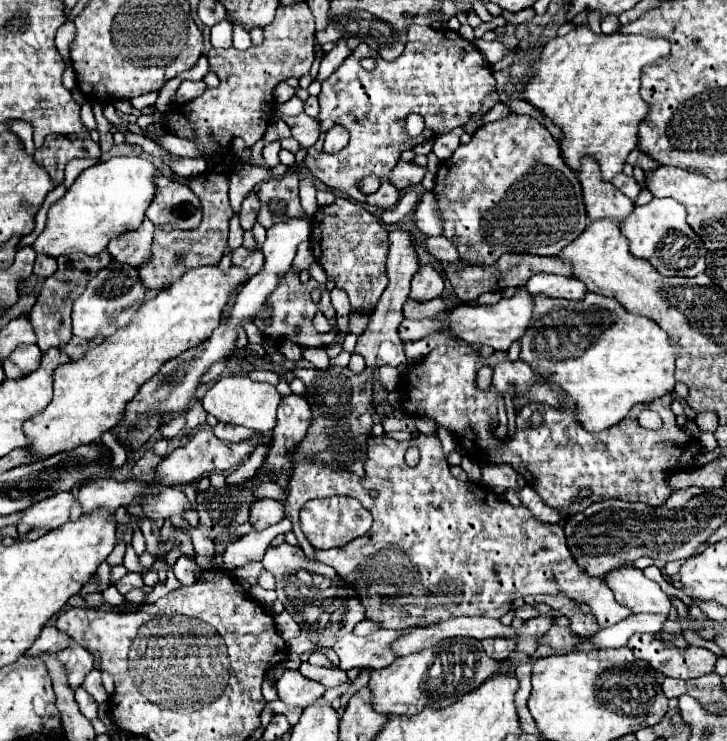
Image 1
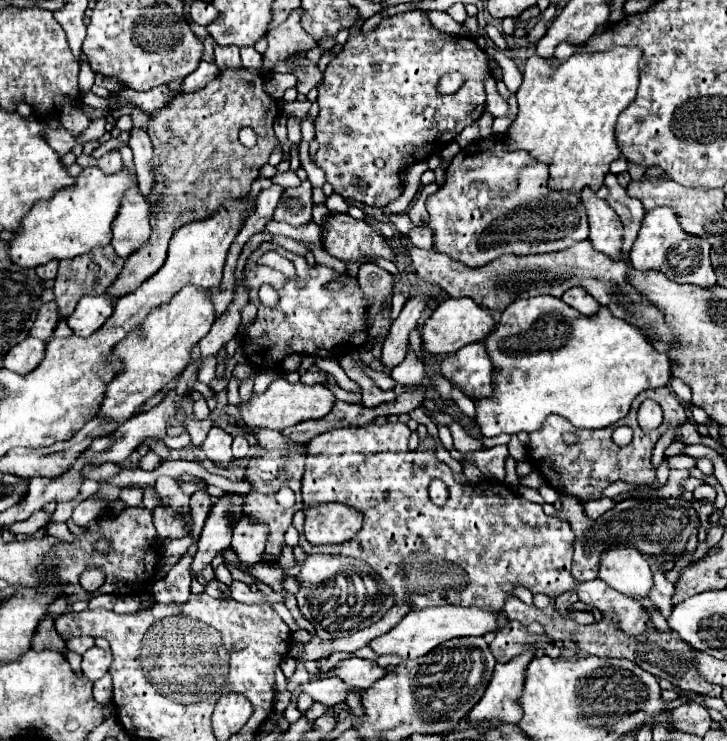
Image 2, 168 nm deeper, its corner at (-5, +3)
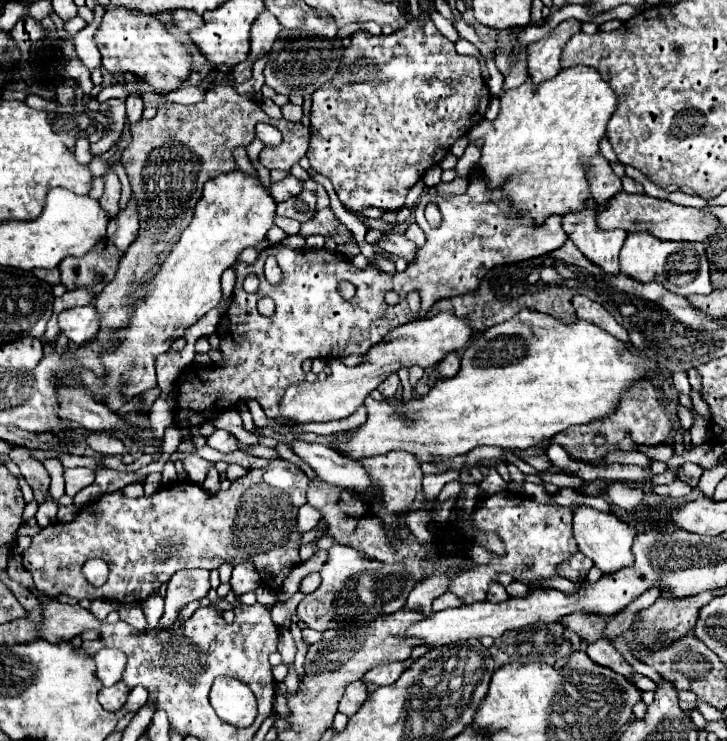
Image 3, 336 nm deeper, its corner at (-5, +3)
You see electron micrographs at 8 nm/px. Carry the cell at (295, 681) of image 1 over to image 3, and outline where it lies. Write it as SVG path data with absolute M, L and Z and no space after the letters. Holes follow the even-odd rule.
M360 680L352 682L352 684L348 684L348 688L344 688L344 696L342 696L340 704L338 704L338 710L342 714L346 714L346 716L354 716L360 710L360 706L364 704L366 698L368 698L366 684L360 682Z

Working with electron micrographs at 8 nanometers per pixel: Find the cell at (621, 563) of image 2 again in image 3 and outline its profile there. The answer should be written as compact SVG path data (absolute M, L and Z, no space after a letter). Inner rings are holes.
M576 506L574 508L574 536L576 536L580 552L586 554L594 562L594 566L602 570L602 574L612 574L620 568L632 566L634 530L626 522L620 522L614 514L604 514L588 506Z

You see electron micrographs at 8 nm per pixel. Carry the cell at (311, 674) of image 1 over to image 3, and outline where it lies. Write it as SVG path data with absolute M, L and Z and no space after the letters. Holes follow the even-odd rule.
M392 662L392 664L380 664L380 666L376 666L376 668L372 668L372 670L368 670L368 674L364 674L364 684L370 684L370 682L374 682L374 684L378 684L378 686L386 686L386 684L394 684L398 678L400 678L400 674L404 672L404 666L402 666L402 662Z

